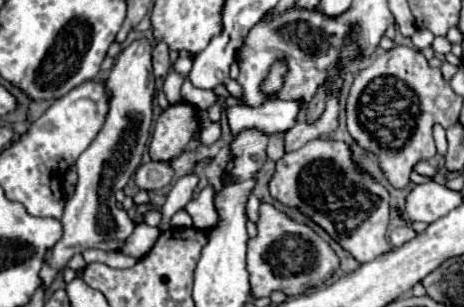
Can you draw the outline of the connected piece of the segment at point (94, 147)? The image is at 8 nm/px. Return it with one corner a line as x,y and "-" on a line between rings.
145,39
133,41
123,53
119,53
105,81
105,89
111,93
109,111
103,129
77,159
79,181
73,197
65,205
65,213
61,219
63,239
59,239
53,245
49,257
43,261
43,267
39,271
43,289
51,287
57,273
67,267
69,259
75,253
83,253
89,247
117,251
121,243
133,233
135,227
127,211
117,207
113,193
117,189
123,189
127,181
135,175
149,141
149,129
153,121
153,99
155,99
155,77
151,67
149,41

